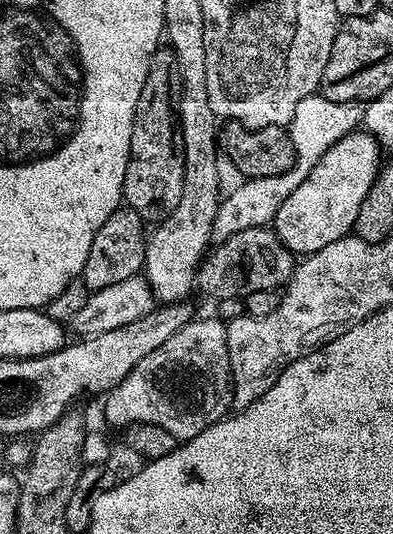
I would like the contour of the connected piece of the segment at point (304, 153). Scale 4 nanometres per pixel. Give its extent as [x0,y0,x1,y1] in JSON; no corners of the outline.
[213,94,364,242]

